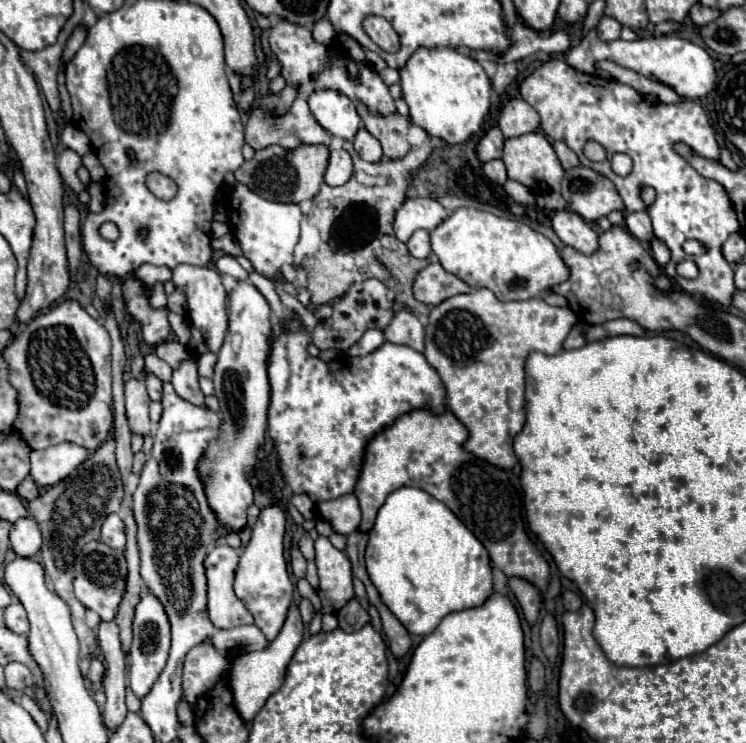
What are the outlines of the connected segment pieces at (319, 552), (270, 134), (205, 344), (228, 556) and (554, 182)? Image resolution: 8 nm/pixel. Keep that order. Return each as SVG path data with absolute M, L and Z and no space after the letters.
M324 536L316 540L316 566L320 576L318 596L322 600L322 609L315 614L309 624L309 632L312 635L321 631L323 613L336 614L354 598L350 560L344 552L336 550Z
M296 98L284 116L272 116L272 114L262 114L262 110L252 110L250 120L246 124L246 142L254 150L260 150L260 148L266 148L272 144L278 144L286 150L294 150L302 144L322 144L322 142L330 144L330 136L312 116L308 102L304 98Z
M180 264L174 268L172 280L176 288L184 290L188 296L188 318L192 330L192 340L188 344L188 350L192 350L194 356L202 356L204 352L218 352L228 330L228 312L226 312L228 292L220 282L220 274L206 266Z
M218 544L206 558L208 614L216 628L234 628L254 622L246 606L232 590L238 558L238 550L230 548L228 544Z
M530 132L526 136L508 138L504 144L504 164L508 170L508 178L528 186L534 194L546 194L546 192L558 192L560 182L564 178L564 168L548 142L548 138L542 132Z

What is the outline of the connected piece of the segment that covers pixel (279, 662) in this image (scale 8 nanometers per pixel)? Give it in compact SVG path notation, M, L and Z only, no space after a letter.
M292 604L288 610L288 618L274 642L270 642L260 652L250 652L250 654L244 654L234 660L234 668L230 672L230 690L232 690L232 698L234 698L234 708L246 724L250 724L254 720L254 716L260 712L260 708L266 704L266 700L282 686L286 668L288 668L298 644L302 642L302 636L304 636L304 624L298 616L296 604Z

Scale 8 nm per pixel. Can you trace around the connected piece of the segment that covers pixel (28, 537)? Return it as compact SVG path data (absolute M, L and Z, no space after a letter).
M32 516L20 518L12 524L10 546L18 556L34 556L42 546L42 532Z

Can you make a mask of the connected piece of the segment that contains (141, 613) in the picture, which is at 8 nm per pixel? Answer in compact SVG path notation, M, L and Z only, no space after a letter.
M144 594L140 604L136 606L134 642L132 642L132 648L130 648L128 682L130 682L130 688L136 694L136 698L142 700L150 692L150 688L154 686L154 682L158 680L160 672L166 666L168 650L170 650L170 622L166 620L166 612L162 612L162 604L158 604L158 600L154 600L154 596Z

